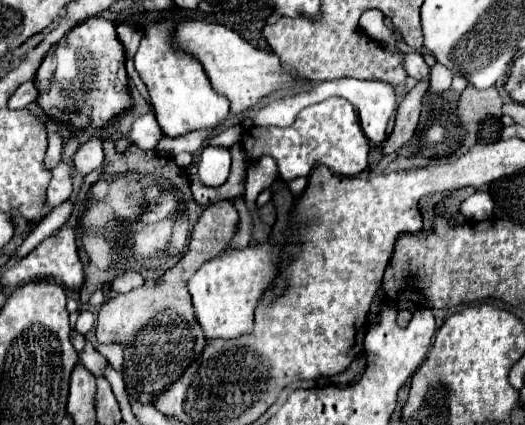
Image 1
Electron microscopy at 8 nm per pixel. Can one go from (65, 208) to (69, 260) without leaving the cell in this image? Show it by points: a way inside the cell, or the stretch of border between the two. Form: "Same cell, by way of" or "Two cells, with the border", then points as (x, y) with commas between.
Two cells, with the border (19, 259), (29, 254), (47, 236), (56, 233), (57, 230), (60, 230), (66, 223), (70, 222)

